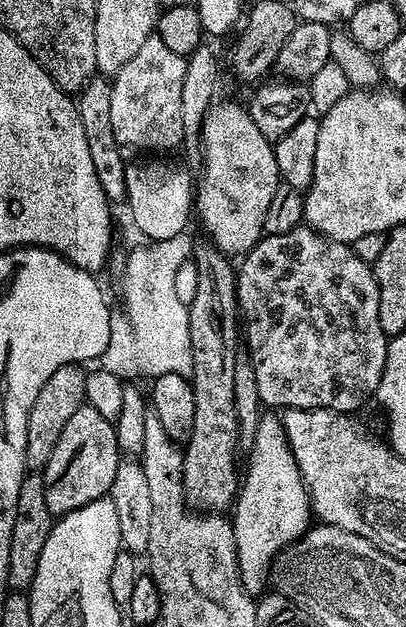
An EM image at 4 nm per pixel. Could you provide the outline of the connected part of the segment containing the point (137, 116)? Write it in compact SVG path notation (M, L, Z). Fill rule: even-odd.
M157 32L151 34L148 40L144 40L140 52L120 68L118 74L112 78L112 131L115 139L122 148L135 146L138 150L154 150L150 152L170 152L184 142L184 120L180 116L180 95L178 94L178 82L184 82L184 68L186 58L181 54L172 52L167 48L164 40L160 40Z

